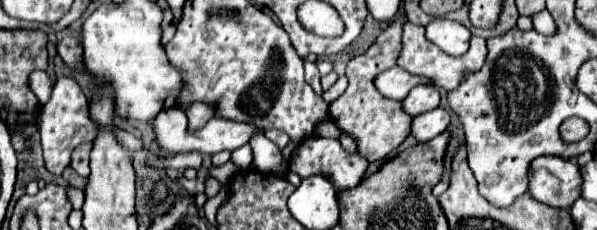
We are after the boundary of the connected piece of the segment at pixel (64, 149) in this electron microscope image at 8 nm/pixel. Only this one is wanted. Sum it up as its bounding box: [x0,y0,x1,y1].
[40,77,98,175]

